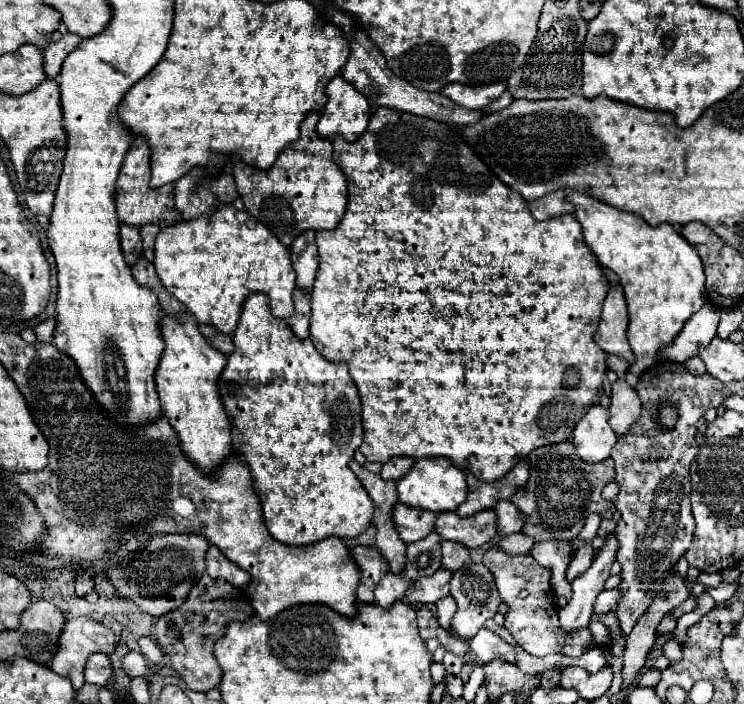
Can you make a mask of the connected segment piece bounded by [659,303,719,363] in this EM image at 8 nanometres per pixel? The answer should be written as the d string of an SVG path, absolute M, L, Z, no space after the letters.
M705 303L701 311L697 311L687 319L681 333L675 337L673 345L663 349L661 351L663 355L659 355L659 359L685 363L691 357L697 357L699 347L711 343L711 339L715 337L717 323L719 323L719 311L715 311L709 303Z

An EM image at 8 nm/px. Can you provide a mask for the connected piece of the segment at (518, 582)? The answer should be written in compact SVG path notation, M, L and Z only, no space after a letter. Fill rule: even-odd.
M495 547L483 555L483 563L493 573L503 601L509 603L509 611L505 615L503 627L513 635L517 645L521 645L527 653L537 657L543 657L547 653L581 657L585 653L591 637L589 629L575 631L575 635L563 635L563 631L559 631L557 607L553 605L553 589L549 583L547 567L539 565L531 555L507 555Z

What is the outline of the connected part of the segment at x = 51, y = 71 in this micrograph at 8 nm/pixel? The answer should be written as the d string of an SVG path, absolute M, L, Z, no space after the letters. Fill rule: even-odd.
M67 33L65 37L61 37L57 43L47 45L45 53L43 53L43 63L45 63L45 75L49 75L51 79L55 79L61 71L61 65L65 61L65 57L81 43L79 35Z

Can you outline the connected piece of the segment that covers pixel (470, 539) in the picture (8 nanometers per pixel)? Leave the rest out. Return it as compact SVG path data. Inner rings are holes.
M481 511L479 515L459 517L455 513L439 513L435 521L435 531L449 541L459 541L469 549L483 547L489 543L495 531L495 511Z

